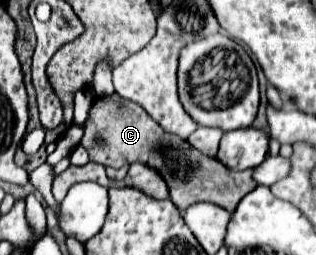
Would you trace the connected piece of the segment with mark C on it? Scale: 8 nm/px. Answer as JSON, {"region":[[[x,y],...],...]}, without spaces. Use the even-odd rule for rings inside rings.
{"region":[[[118,93],[94,99],[84,123],[82,144],[90,155],[90,161],[102,163],[106,167],[120,169],[126,163],[130,165],[138,161],[156,169],[168,185],[170,201],[180,211],[184,211],[192,203],[208,201],[232,213],[232,209],[236,209],[240,199],[256,187],[252,179],[252,169],[230,171],[218,159],[206,157],[198,149],[192,149],[188,141],[162,131],[160,125],[152,121],[152,117],[148,117],[148,113],[140,105],[122,99]],[[98,139],[104,139],[106,145],[100,145]]]}

